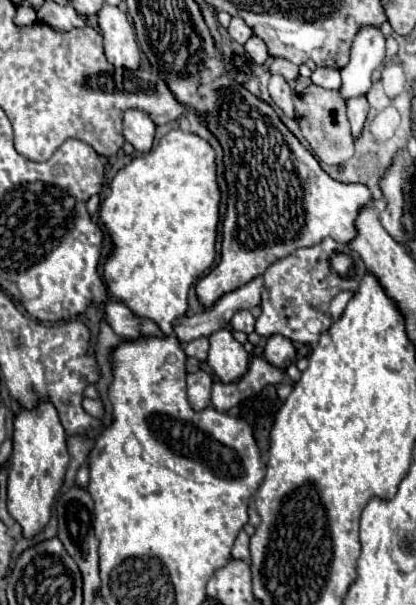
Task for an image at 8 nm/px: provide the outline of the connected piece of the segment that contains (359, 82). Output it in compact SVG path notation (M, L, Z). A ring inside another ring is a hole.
M363 27L353 41L349 63L341 69L343 85L339 93L343 101L369 93L371 75L383 63L383 57L385 37L375 27Z

